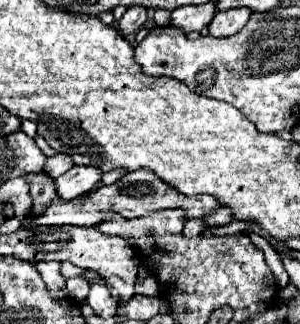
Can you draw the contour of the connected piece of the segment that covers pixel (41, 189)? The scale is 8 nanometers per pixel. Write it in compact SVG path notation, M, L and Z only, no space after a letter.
M37 172L37 174L25 174L23 176L25 182L29 184L29 194L33 198L33 206L31 206L31 218L39 218L49 204L53 202L63 202L61 196L55 190L55 182L49 174L45 172Z

